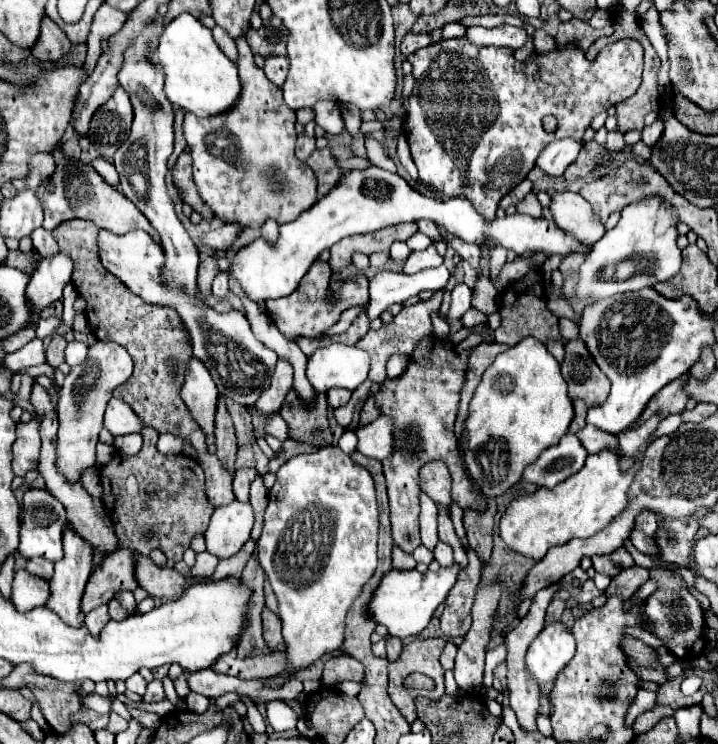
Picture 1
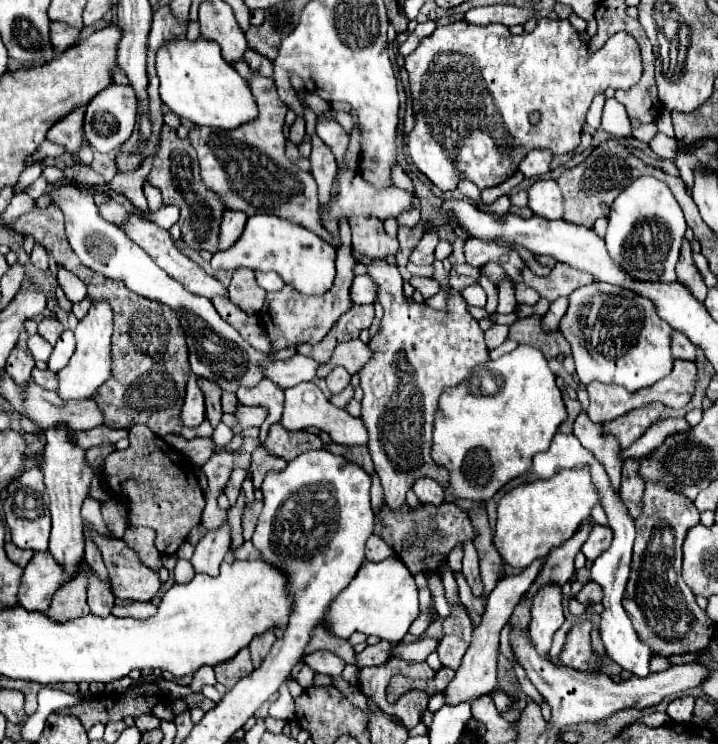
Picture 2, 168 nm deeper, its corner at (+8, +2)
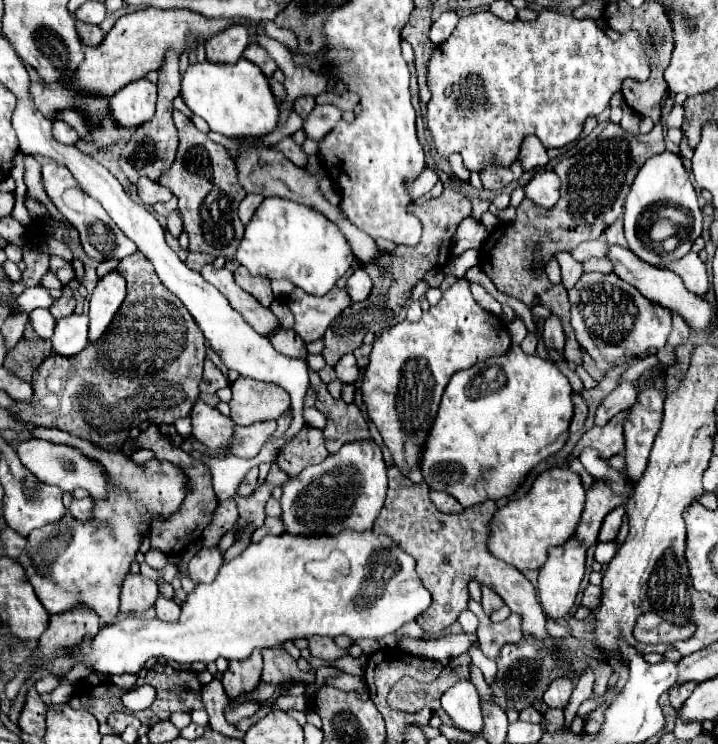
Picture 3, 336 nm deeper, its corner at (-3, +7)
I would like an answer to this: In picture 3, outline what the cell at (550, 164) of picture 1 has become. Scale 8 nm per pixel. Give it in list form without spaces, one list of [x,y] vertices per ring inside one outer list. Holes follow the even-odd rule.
[[[529,136],[529,140],[523,140],[523,148],[519,152],[519,162],[523,164],[523,170],[543,168],[549,162],[547,148],[535,136]]]

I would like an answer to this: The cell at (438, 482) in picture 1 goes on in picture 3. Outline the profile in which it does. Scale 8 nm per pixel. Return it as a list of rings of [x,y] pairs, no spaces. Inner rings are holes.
[[[431,488],[429,496],[431,496],[431,502],[437,506],[437,510],[441,510],[441,512],[463,512],[463,506],[447,492],[437,492]]]

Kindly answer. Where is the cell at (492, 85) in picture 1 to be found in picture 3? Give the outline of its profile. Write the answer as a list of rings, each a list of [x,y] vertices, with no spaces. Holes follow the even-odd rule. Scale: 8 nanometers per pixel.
[[[541,10],[537,20],[533,20],[533,22],[521,22],[521,20],[505,22],[491,12],[477,12],[477,14],[469,14],[469,16],[459,18],[459,24],[453,30],[453,34],[443,44],[439,44],[431,54],[429,70],[427,70],[427,86],[431,90],[431,102],[427,104],[427,108],[429,108],[427,110],[427,126],[429,126],[429,132],[431,132],[433,146],[437,150],[437,156],[441,160],[449,160],[451,154],[461,154],[467,170],[481,172],[489,164],[495,164],[499,168],[509,168],[513,162],[517,162],[521,142],[527,136],[537,136],[543,142],[545,148],[563,148],[563,146],[575,142],[583,132],[583,124],[585,124],[587,116],[601,114],[609,106],[611,96],[621,90],[621,84],[623,84],[625,78],[645,82],[649,78],[649,72],[651,72],[649,56],[645,52],[645,46],[641,42],[639,32],[635,32],[635,30],[629,30],[629,32],[621,34],[619,40],[611,40],[611,38],[605,36],[605,32],[601,28],[597,28],[595,20],[577,20],[573,16],[567,16],[567,14],[561,14],[561,12],[555,12],[555,10]]]

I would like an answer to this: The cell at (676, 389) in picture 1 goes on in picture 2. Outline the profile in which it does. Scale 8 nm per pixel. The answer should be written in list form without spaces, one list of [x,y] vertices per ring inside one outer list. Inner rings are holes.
[[[652,403],[652,405],[646,405],[646,407],[640,407],[640,409],[634,409],[630,413],[624,413],[608,423],[604,423],[604,433],[610,433],[618,439],[620,447],[626,449],[630,447],[654,421],[658,421],[660,413],[662,413],[664,405],[660,403]]]

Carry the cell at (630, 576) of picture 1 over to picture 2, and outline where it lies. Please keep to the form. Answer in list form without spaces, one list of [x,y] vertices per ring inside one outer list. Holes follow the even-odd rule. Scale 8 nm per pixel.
[[[590,581],[590,583],[586,583],[586,585],[576,593],[574,599],[578,599],[580,603],[586,603],[586,605],[600,603],[600,601],[602,601],[602,589],[600,589],[600,585],[596,585],[594,581]]]

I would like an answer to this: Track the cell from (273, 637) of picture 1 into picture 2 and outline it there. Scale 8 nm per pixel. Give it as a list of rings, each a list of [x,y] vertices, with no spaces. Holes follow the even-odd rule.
[[[270,631],[270,633],[264,633],[264,635],[256,637],[256,639],[250,643],[248,649],[250,649],[250,657],[252,657],[254,667],[260,667],[260,663],[264,661],[264,657],[270,653],[274,641],[276,641],[276,637],[274,637],[274,633]]]

